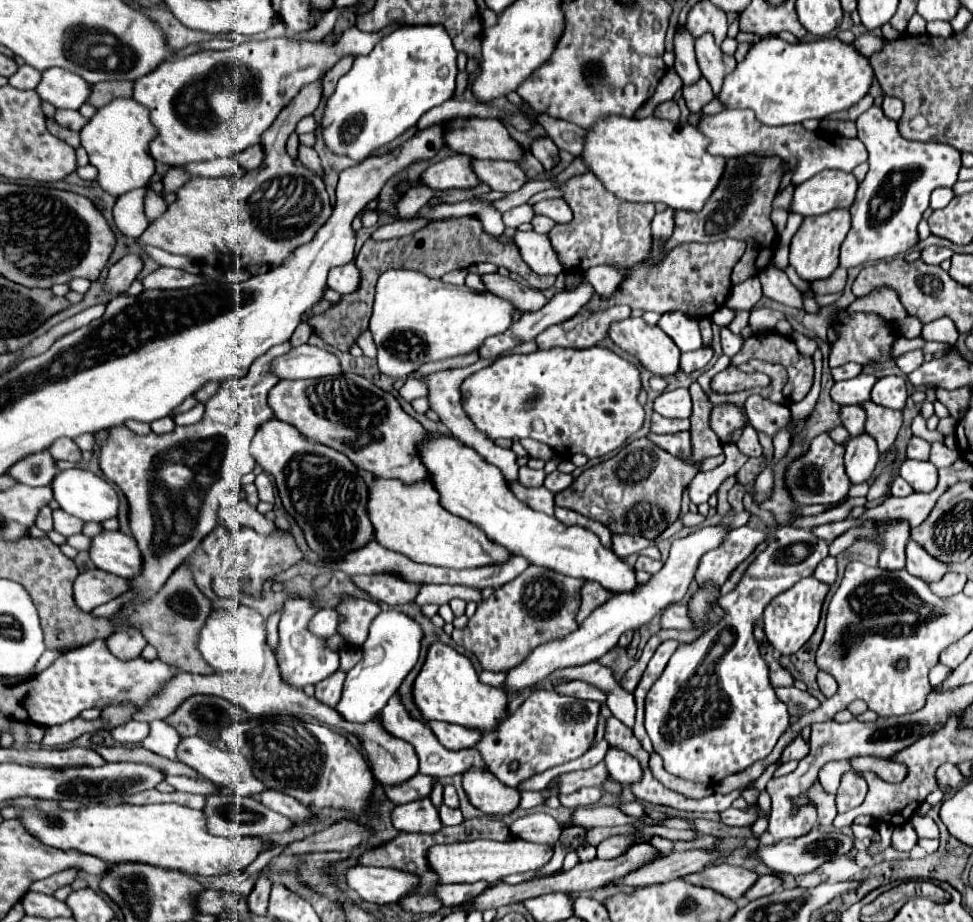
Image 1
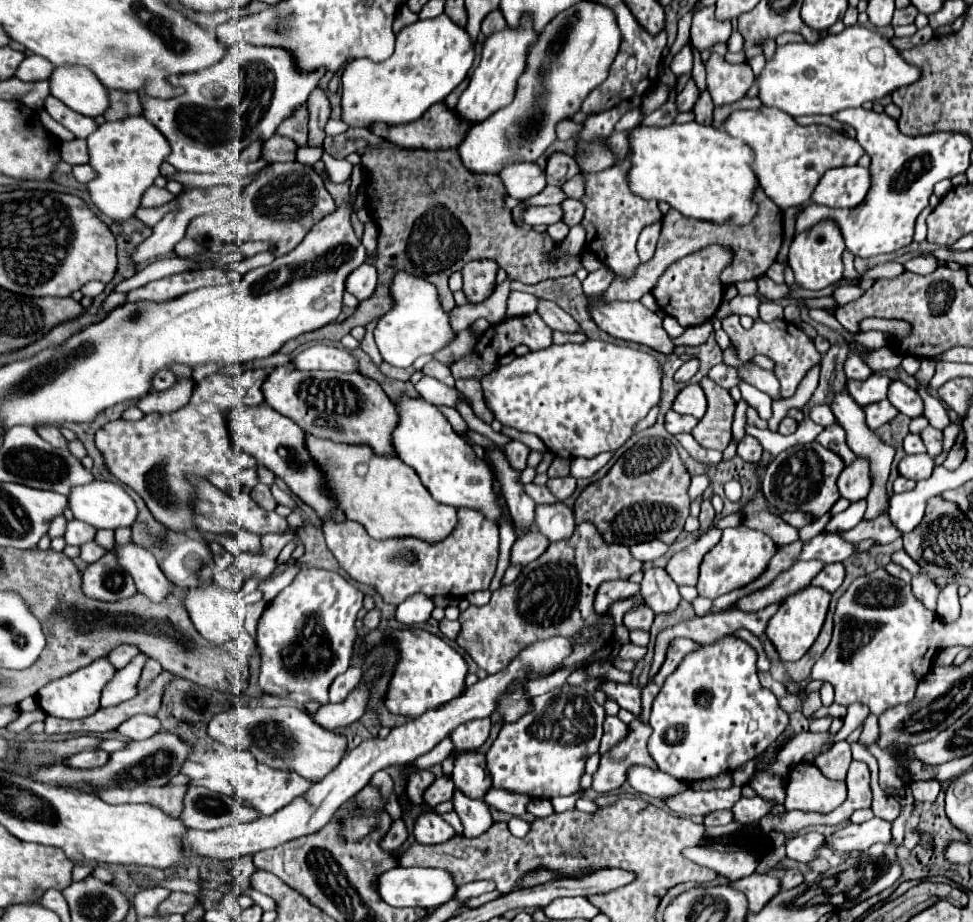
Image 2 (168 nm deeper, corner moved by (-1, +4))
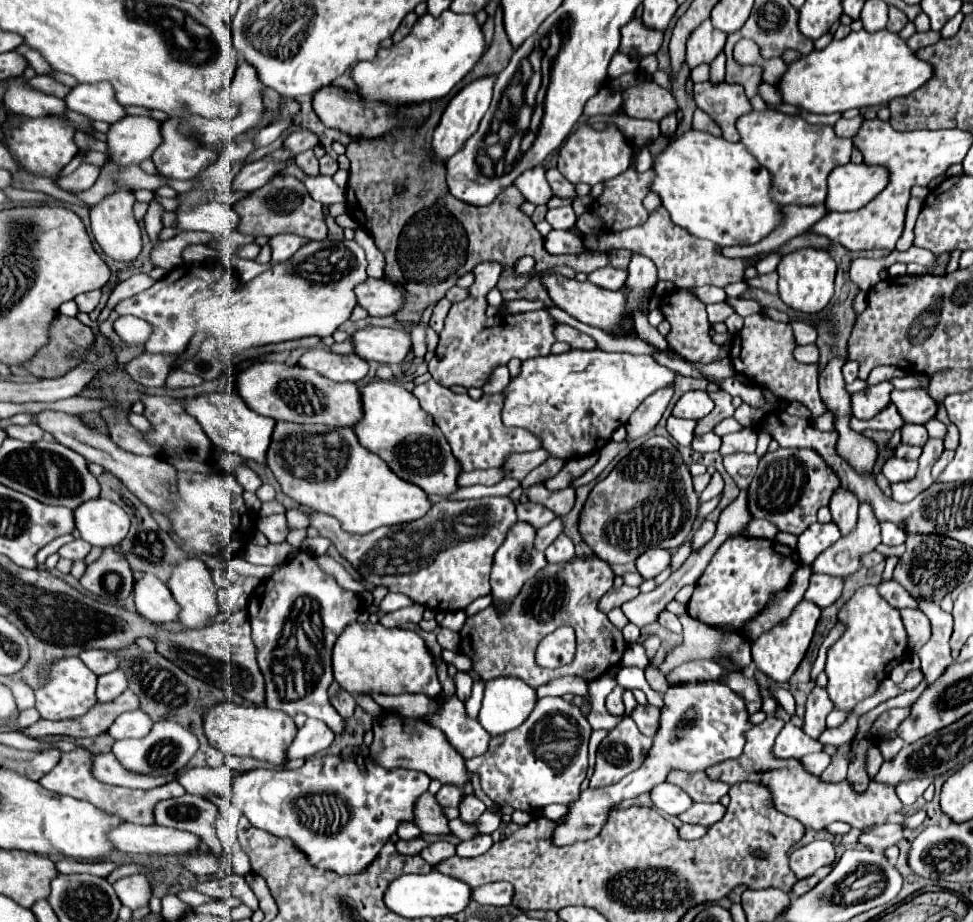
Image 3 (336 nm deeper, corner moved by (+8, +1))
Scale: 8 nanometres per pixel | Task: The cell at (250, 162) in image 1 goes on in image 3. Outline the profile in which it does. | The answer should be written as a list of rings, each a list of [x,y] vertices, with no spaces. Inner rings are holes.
[[[301,130],[301,132],[295,132],[295,134],[291,134],[291,136],[285,140],[285,146],[291,148],[293,154],[311,150],[311,148],[315,148],[315,146],[319,146],[319,144],[321,144],[321,136],[315,134],[313,130]]]

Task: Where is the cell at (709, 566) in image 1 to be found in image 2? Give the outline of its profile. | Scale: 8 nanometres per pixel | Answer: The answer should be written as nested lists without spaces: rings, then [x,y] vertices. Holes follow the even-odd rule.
[[[744,525],[734,527],[734,529],[724,529],[718,545],[714,549],[710,549],[700,563],[700,577],[698,577],[698,585],[696,585],[700,597],[716,599],[718,595],[724,595],[732,589],[748,585],[766,569],[774,551],[776,551],[776,545],[764,533],[746,529]]]

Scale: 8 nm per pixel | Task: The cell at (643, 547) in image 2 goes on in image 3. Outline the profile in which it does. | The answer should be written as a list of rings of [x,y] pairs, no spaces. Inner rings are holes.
[[[653,548],[637,558],[637,572],[645,580],[653,580],[657,574],[661,574],[671,564],[671,554],[661,548]]]

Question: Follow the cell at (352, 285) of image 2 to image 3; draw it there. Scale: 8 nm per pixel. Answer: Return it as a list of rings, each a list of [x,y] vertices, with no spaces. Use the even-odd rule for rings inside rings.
[[[367,278],[367,282],[359,284],[355,288],[355,294],[359,298],[359,304],[369,312],[369,316],[377,318],[395,316],[405,302],[403,292],[397,284],[375,278]]]

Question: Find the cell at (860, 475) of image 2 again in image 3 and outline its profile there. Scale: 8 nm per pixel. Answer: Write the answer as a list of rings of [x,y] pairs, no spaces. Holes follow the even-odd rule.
[[[839,488],[839,490],[833,494],[829,508],[831,508],[833,522],[835,522],[837,528],[841,530],[841,536],[853,532],[853,528],[857,526],[857,508],[859,508],[857,496],[855,496],[851,490]]]

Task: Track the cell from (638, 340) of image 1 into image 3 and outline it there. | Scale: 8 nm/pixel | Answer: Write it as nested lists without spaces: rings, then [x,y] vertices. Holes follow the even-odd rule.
[[[543,274],[541,284],[549,292],[549,298],[553,300],[553,304],[557,308],[565,310],[567,314],[571,314],[573,318],[577,318],[583,324],[589,324],[589,326],[595,326],[595,328],[601,328],[607,332],[613,328],[625,328],[631,322],[631,318],[627,316],[627,310],[625,310],[625,294],[623,292],[605,290],[605,288],[599,288],[589,282],[565,278],[561,274]]]

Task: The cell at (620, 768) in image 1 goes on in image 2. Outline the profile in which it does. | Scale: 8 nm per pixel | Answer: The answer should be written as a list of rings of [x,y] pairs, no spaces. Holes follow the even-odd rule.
[[[634,765],[626,771],[626,781],[638,791],[638,793],[646,793],[650,797],[656,799],[664,799],[668,795],[680,793],[686,789],[686,783],[674,779],[668,773],[644,767],[644,765]]]

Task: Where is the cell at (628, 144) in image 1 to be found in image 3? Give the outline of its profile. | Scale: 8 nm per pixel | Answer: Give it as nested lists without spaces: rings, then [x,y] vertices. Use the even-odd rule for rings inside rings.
[[[689,130],[683,136],[677,136],[655,158],[653,168],[657,172],[657,178],[651,184],[651,192],[657,192],[661,196],[663,206],[671,214],[671,220],[697,238],[711,240],[719,246],[747,246],[767,238],[783,222],[783,210],[771,196],[769,170],[763,168],[741,142],[733,144],[707,132]]]

